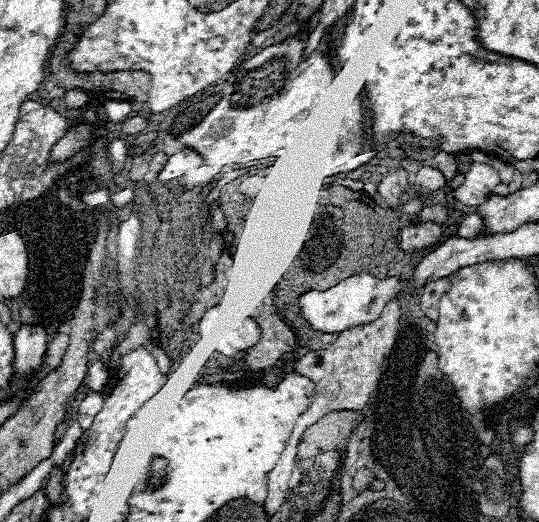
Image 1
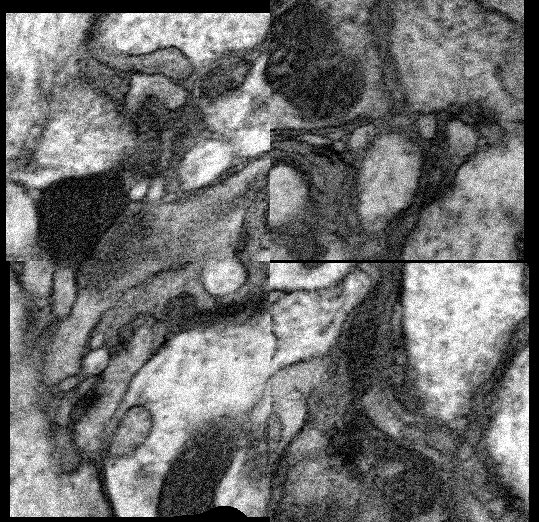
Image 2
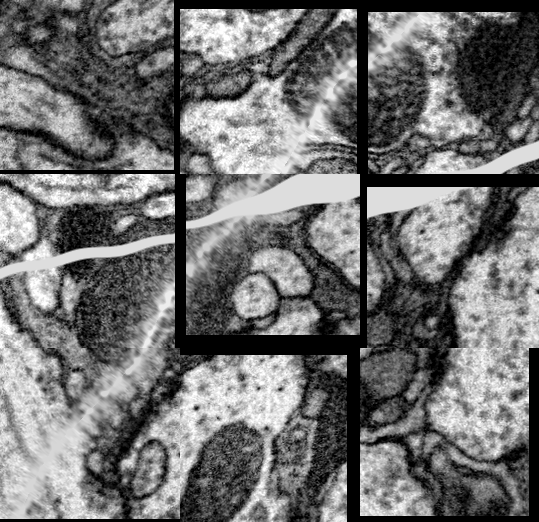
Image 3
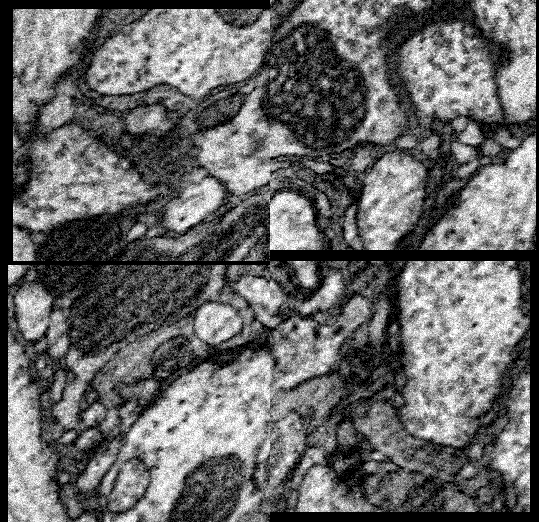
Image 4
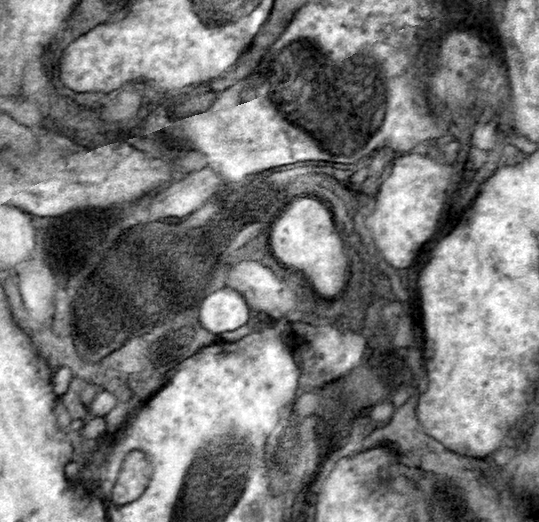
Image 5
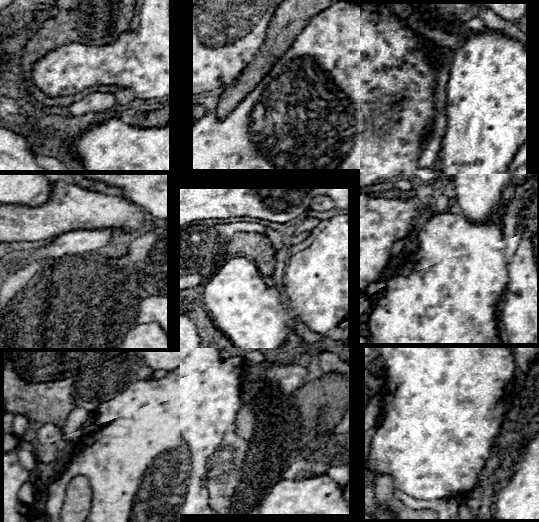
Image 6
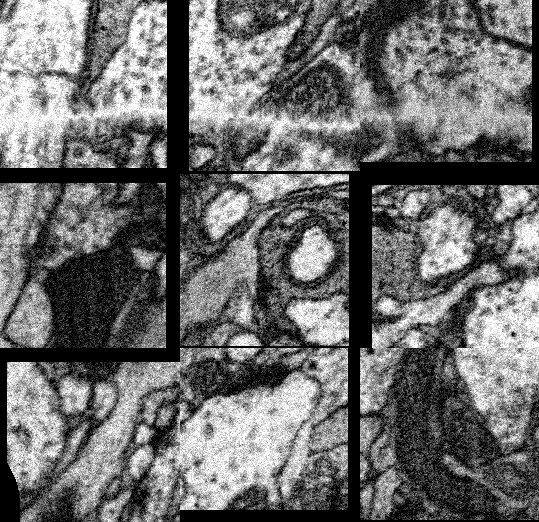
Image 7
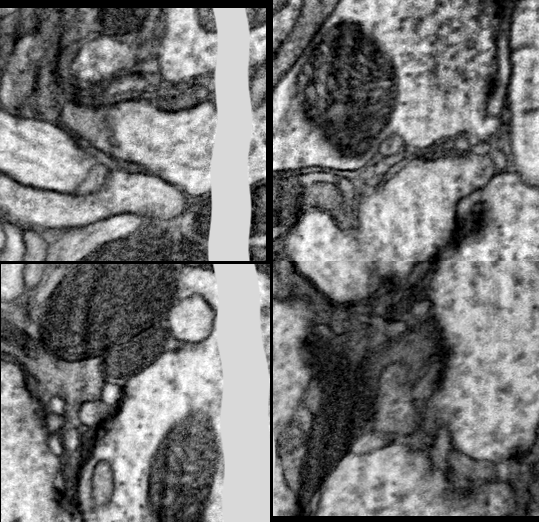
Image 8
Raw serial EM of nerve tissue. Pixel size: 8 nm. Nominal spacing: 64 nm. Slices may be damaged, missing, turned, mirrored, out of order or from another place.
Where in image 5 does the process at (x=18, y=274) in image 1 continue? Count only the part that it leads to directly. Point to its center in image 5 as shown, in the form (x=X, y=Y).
(x=9, y=239)

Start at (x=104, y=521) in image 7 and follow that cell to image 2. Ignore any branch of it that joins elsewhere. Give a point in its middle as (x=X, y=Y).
(x=61, y=413)

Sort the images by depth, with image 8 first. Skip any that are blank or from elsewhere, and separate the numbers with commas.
8, 6, 3, 5, 4, 2, 7, 1

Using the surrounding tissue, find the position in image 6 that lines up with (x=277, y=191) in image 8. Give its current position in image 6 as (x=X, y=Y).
(x=201, y=239)

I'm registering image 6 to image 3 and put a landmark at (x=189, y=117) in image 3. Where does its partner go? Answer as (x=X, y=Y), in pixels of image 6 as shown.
(x=115, y=146)

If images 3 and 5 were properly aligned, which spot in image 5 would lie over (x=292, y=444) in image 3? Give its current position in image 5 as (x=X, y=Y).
(x=285, y=443)

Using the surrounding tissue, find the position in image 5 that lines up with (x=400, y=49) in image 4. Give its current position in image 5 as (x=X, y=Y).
(x=417, y=55)

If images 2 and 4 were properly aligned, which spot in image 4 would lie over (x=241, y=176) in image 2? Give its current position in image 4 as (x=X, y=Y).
(x=239, y=211)

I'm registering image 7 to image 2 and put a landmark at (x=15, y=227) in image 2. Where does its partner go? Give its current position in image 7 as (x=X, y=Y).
(x=30, y=313)

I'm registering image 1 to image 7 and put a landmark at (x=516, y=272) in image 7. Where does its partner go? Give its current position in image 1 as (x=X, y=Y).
(x=481, y=249)

